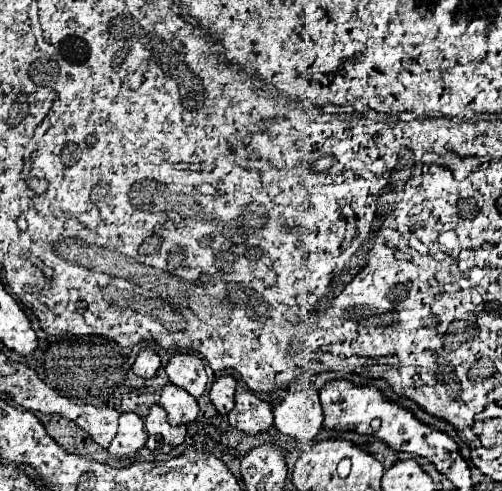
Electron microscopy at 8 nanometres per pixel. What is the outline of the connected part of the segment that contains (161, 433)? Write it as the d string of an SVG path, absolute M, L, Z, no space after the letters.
M161 405L151 407L149 415L145 417L145 429L149 435L145 445L157 455L169 453L185 439L185 433L187 433L183 425L169 425L167 411Z

